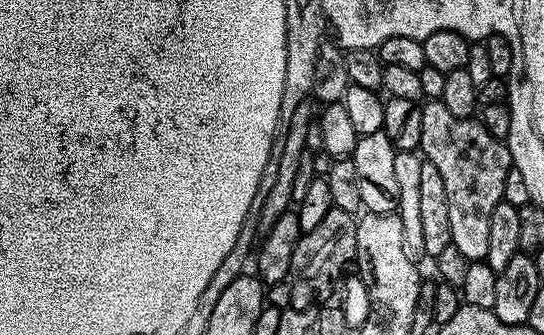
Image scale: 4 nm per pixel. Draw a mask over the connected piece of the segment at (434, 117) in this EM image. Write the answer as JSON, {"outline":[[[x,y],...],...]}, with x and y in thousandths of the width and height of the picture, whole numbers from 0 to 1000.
{"outline":[[[811,301],[785,304],[776,319],[776,358],[779,385],[772,451],[781,484],[801,493],[801,504],[809,504],[809,528],[816,528],[816,576],[824,576],[824,684],[831,684],[827,722],[833,746],[842,746],[857,779],[892,776],[908,722],[904,633],[912,627],[914,606],[925,603],[928,531],[941,501],[938,448],[877,352],[838,349]]]}

